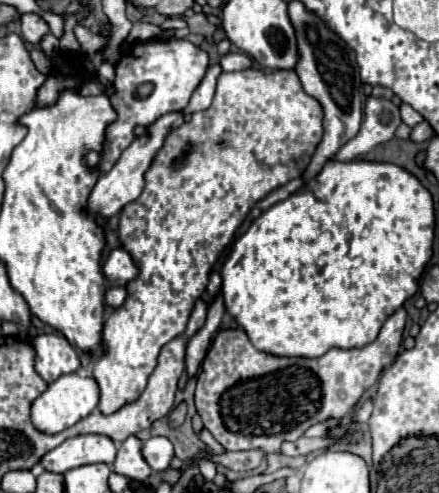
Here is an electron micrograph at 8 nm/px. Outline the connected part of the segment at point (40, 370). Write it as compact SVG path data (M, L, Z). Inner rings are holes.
M41 334L31 338L37 352L35 370L45 382L55 382L61 374L77 372L81 366L77 350L61 334Z

